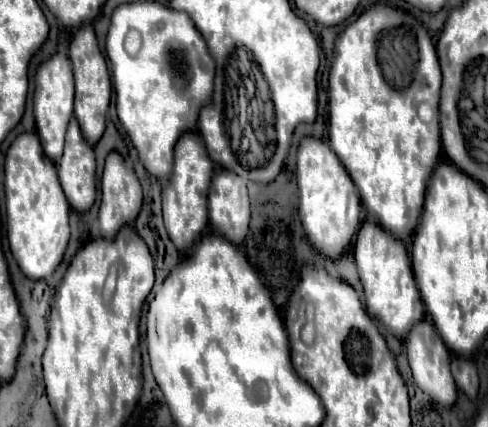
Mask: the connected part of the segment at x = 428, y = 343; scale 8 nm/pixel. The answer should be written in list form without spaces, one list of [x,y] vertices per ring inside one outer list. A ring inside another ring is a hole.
[[[429,321],[417,323],[405,339],[405,349],[407,349],[409,367],[413,371],[413,379],[421,387],[421,391],[427,393],[433,401],[437,401],[445,407],[453,407],[455,399],[457,399],[457,387],[455,387],[451,369],[449,369],[449,349],[445,347],[445,343],[439,337],[439,333],[435,331],[435,327]]]

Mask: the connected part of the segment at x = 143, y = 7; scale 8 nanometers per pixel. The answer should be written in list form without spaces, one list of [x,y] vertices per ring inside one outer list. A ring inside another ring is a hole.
[[[135,1],[119,5],[111,15],[111,27],[105,41],[105,51],[111,61],[115,107],[121,127],[139,153],[139,159],[147,173],[165,185],[173,169],[173,147],[177,139],[187,131],[197,131],[197,117],[203,105],[211,103],[215,61],[207,49],[203,35],[191,23],[187,13],[169,9],[157,1]]]

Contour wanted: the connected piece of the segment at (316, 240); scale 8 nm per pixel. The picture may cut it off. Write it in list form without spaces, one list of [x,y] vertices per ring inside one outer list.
[[[305,137],[297,151],[297,185],[299,185],[299,219],[307,241],[311,247],[323,257],[335,261],[339,259],[351,245],[361,225],[361,203],[355,183],[347,175],[339,157],[331,151],[331,147],[313,137]]]

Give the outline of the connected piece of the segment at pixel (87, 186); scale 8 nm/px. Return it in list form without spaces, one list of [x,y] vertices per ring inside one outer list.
[[[75,117],[67,127],[65,153],[55,165],[69,205],[79,213],[89,211],[97,195],[95,153],[93,147],[83,139]]]

